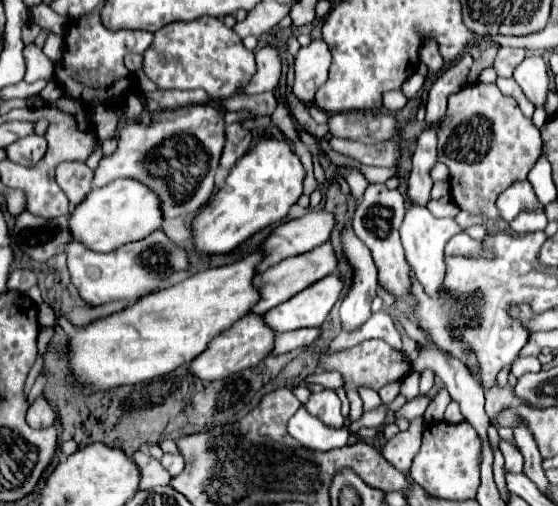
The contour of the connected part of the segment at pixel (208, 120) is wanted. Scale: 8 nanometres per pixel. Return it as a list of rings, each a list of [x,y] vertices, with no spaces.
[[[201,104],[157,112],[149,126],[127,122],[119,130],[117,150],[111,156],[103,156],[93,172],[93,188],[101,188],[117,178],[133,178],[161,198],[163,218],[195,216],[209,202],[215,188],[213,176],[225,142],[223,114],[225,110]]]

